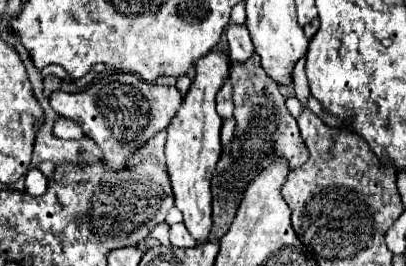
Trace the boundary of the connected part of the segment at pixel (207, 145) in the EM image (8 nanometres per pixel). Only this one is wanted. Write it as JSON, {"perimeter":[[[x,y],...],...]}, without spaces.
{"perimeter":[[[211,51],[195,63],[195,79],[183,97],[183,105],[167,127],[167,171],[175,193],[175,207],[183,213],[183,223],[197,243],[207,243],[211,233],[211,177],[221,155],[221,117],[215,111],[215,95],[229,77],[229,55]]]}

